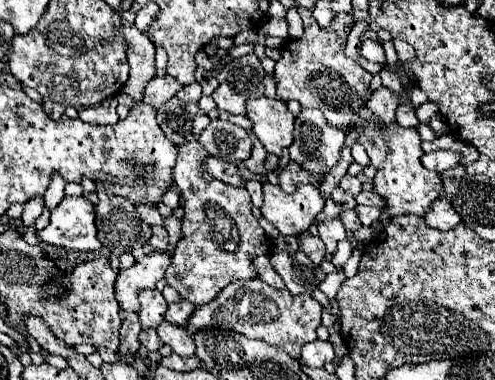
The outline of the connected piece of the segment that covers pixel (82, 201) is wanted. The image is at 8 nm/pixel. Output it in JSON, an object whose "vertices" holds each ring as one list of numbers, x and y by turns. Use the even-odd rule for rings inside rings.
{"vertices":[[65,196,53,210,51,222,39,232,41,242,67,252,101,250,95,228,95,206,83,196]]}

